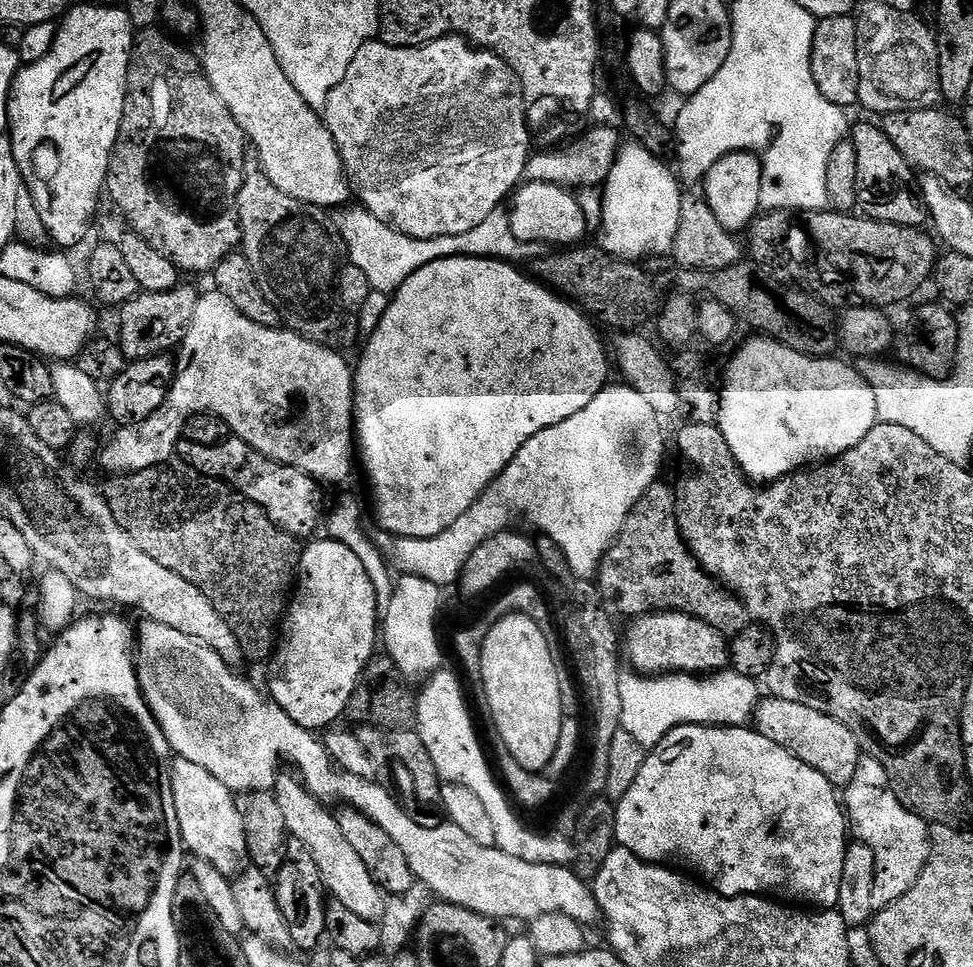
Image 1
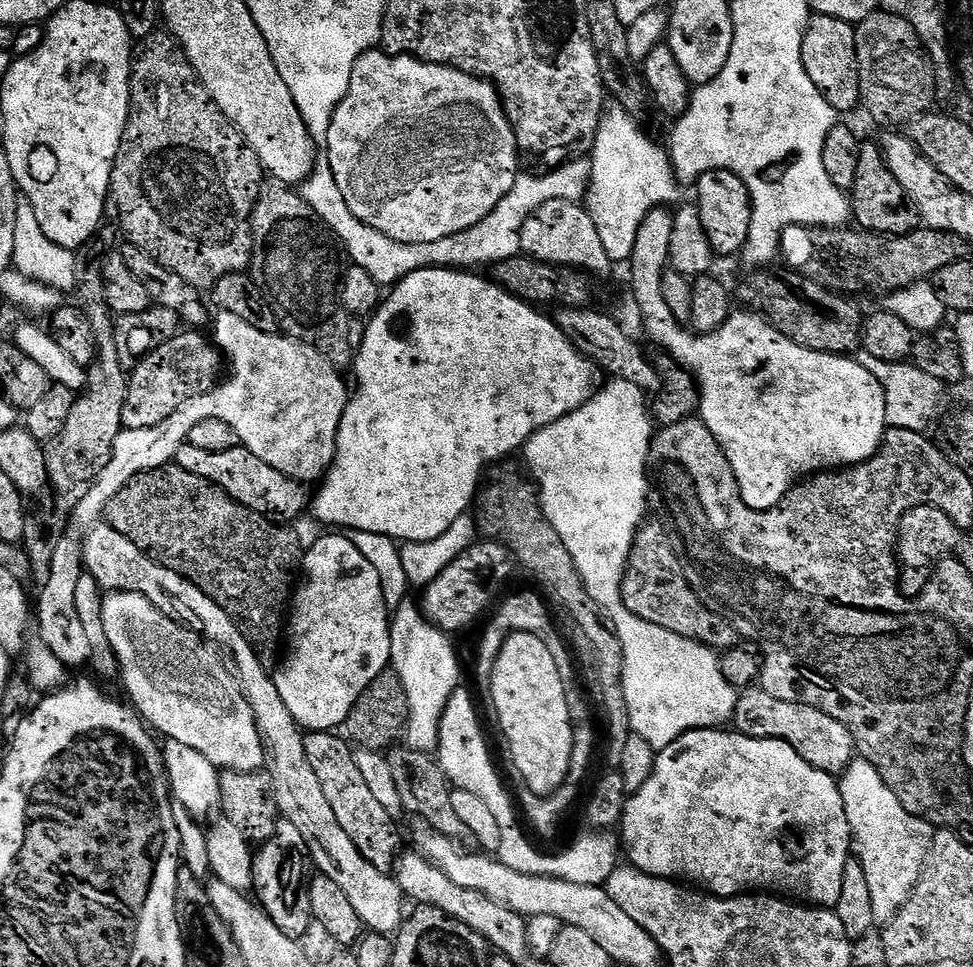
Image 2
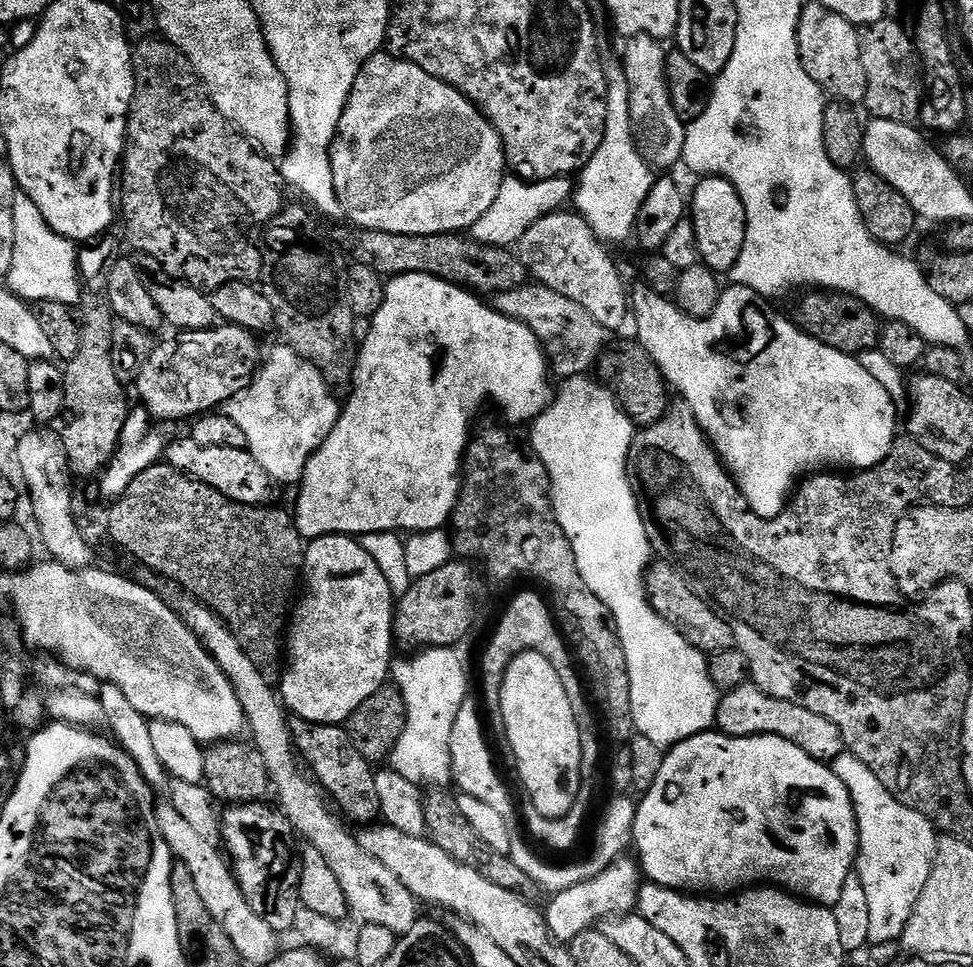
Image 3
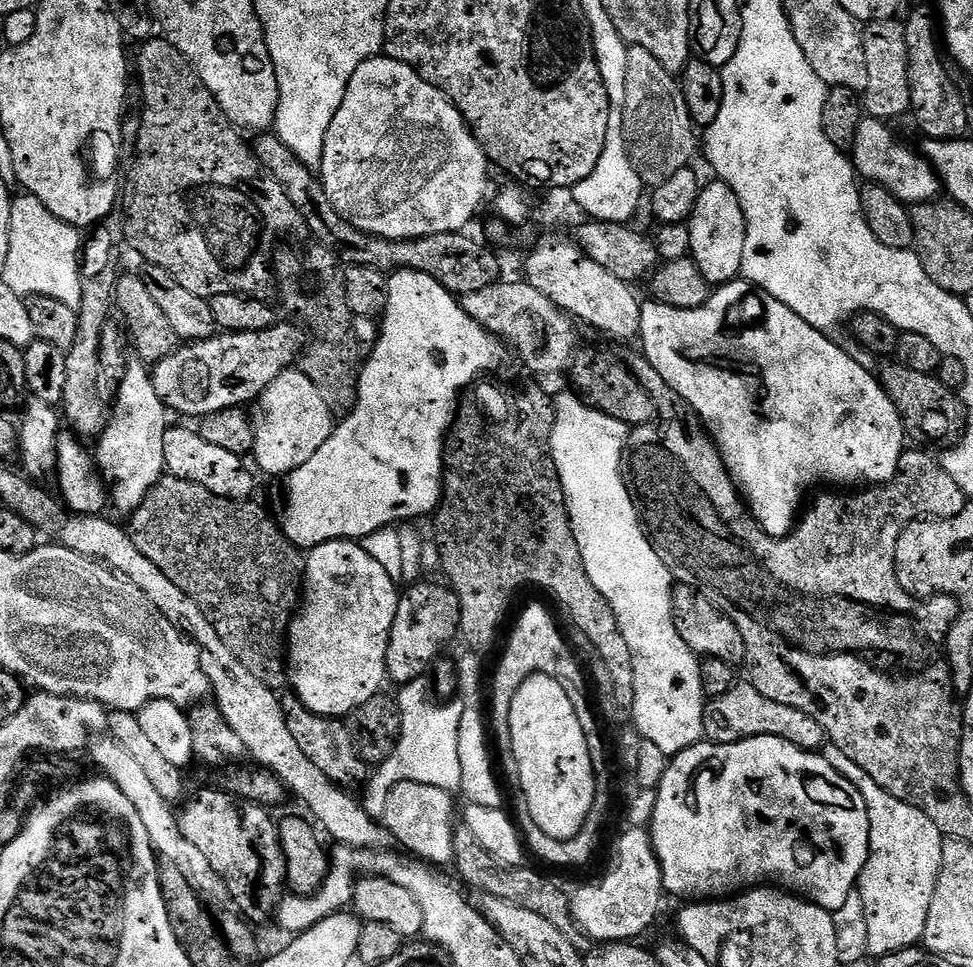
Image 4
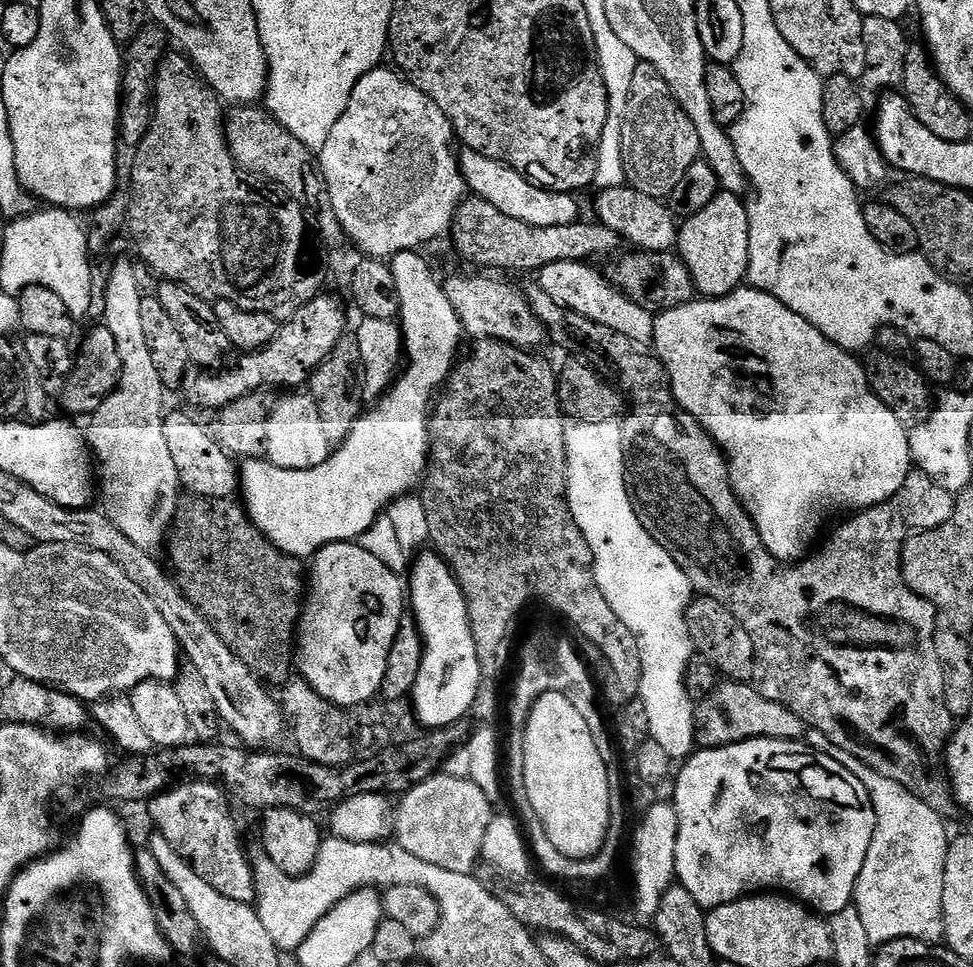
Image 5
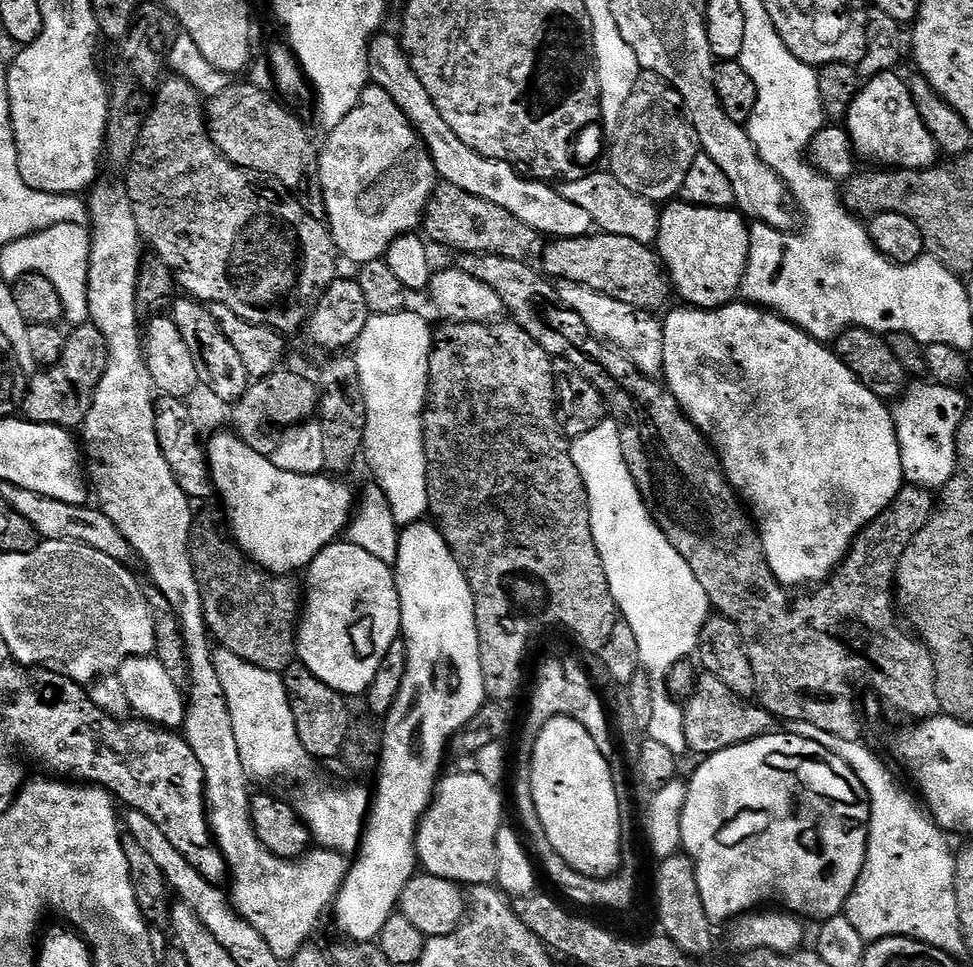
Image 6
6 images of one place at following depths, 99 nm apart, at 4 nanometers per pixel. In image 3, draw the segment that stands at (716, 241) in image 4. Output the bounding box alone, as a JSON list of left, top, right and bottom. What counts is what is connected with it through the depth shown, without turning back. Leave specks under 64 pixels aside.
[690,176,746,274]

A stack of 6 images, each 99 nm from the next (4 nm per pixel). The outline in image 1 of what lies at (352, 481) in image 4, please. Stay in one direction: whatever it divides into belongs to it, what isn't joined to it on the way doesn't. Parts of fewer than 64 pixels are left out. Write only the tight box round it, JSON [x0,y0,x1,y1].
[354,256,610,539]

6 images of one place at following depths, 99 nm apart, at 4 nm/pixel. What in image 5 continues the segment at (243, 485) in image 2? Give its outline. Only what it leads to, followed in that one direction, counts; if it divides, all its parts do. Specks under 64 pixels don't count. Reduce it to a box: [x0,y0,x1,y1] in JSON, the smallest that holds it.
[162,411,240,500]

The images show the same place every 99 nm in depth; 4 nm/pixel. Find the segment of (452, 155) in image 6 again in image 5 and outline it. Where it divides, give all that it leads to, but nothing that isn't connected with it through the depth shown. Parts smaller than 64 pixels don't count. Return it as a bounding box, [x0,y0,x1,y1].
[458,151,581,226]

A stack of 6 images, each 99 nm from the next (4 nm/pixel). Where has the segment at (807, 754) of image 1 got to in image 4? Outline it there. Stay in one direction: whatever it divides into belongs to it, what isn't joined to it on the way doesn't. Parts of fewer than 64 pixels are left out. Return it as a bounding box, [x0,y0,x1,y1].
[703,682,826,752]

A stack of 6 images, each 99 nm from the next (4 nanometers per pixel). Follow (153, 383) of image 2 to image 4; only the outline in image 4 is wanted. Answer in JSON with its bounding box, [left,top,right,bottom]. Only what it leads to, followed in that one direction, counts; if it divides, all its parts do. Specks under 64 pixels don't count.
[151,322,306,418]

